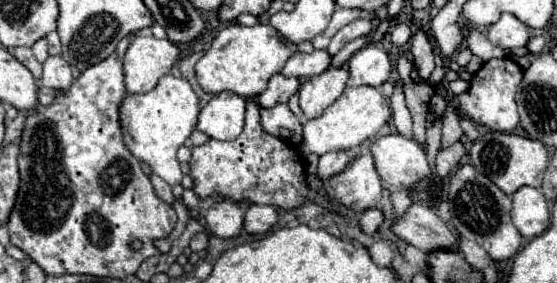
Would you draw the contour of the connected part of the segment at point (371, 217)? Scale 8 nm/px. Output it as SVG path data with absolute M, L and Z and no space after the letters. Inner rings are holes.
M379 208L365 210L365 212L361 212L361 216L359 216L359 226L361 226L361 230L363 230L365 234L375 234L375 232L379 230L381 222L383 222L383 212L381 212Z

